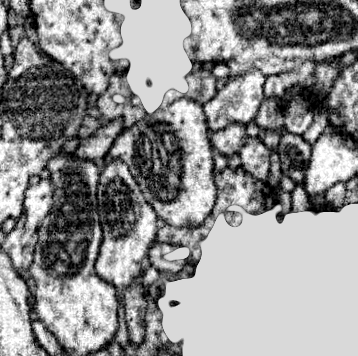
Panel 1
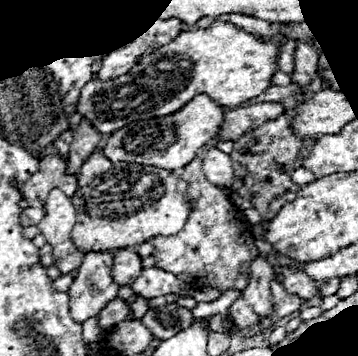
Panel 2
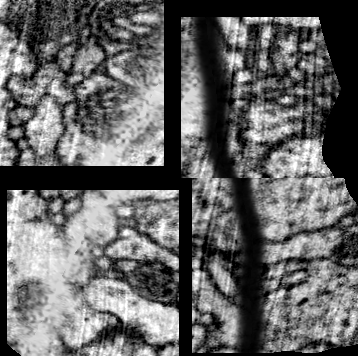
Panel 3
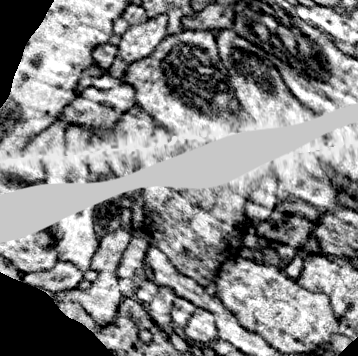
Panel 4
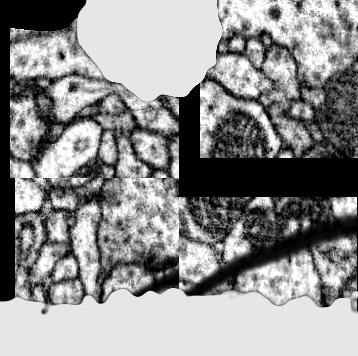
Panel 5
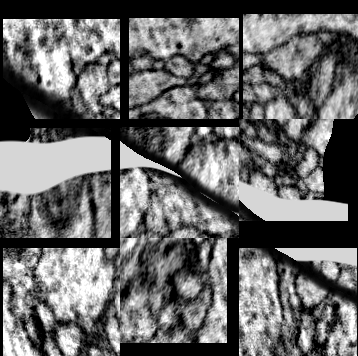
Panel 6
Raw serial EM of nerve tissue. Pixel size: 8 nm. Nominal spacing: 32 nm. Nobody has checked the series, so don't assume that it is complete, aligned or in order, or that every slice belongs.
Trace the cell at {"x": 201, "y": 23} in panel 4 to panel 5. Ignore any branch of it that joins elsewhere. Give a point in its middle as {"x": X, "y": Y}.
{"x": 293, "y": 133}

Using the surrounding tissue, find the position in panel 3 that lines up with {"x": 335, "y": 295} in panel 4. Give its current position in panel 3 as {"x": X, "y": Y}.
{"x": 313, "y": 166}

